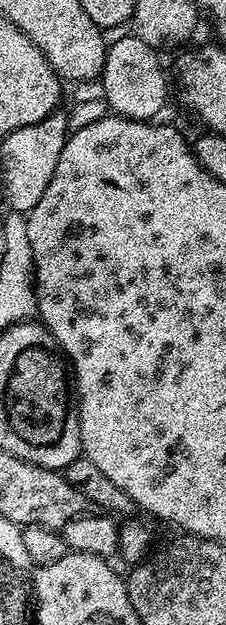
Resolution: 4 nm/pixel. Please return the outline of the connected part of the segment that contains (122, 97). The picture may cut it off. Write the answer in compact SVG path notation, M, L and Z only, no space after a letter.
M130 34L120 42L116 42L106 48L104 53L104 70L102 81L104 80L103 99L107 100L109 109L117 116L125 116L127 120L151 121L164 108L164 103L168 100L168 84L164 81L164 68L160 65L160 60L156 57L157 49L139 38Z

